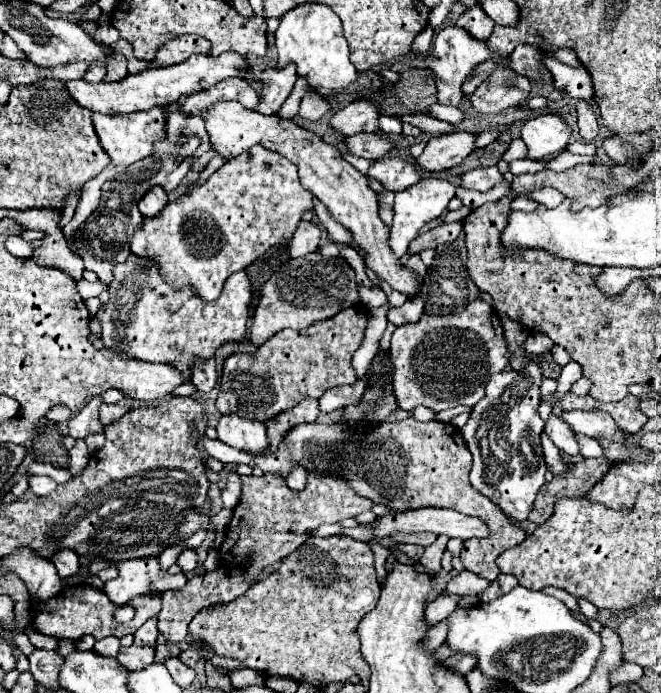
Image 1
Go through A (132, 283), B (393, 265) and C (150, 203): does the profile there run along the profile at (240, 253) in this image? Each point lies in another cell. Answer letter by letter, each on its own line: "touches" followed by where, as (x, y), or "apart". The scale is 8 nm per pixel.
A: touches (186, 284)
B: touches (280, 155)
C: touches (156, 214)

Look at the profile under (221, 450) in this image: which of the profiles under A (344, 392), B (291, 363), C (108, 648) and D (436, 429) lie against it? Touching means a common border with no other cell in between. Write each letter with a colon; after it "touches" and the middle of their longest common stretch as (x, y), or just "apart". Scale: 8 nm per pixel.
A: apart
B: apart
C: apart
D: touches (253, 459)

